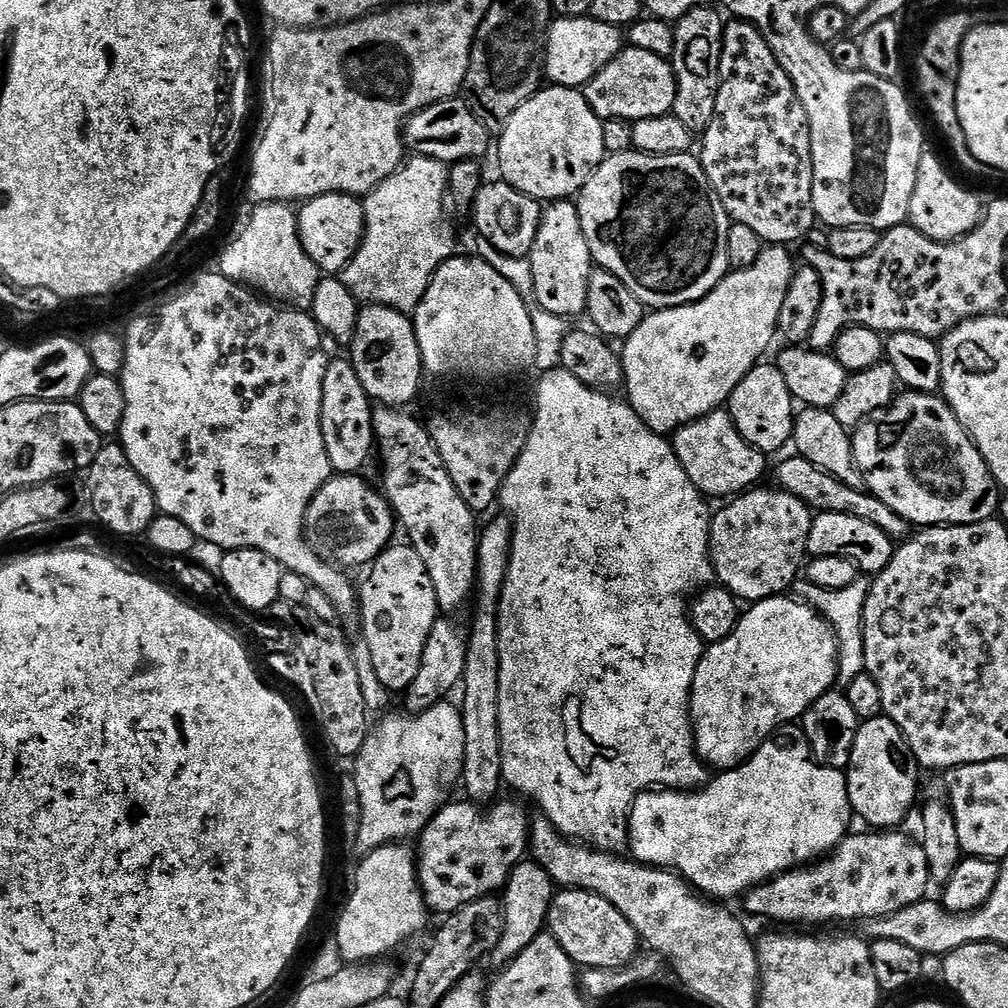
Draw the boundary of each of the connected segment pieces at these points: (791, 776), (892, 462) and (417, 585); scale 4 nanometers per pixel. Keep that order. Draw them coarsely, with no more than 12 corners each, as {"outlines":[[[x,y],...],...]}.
{"outlines":[[[785,726],[630,832],[732,902],[849,835],[847,775]],[[904,390],[851,433],[864,488],[912,526],[997,515],[948,401]],[[407,543],[359,589],[359,623],[384,688],[404,694],[438,619]]]}

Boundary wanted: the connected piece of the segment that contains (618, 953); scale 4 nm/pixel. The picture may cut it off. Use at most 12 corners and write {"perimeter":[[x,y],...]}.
{"perimeter":[[553,895],[546,932],[584,970],[627,968],[642,948],[610,901]]}

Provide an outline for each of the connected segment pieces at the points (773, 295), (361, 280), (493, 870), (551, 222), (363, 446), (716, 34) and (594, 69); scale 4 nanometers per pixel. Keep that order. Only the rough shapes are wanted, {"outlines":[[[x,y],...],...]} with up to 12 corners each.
{"outlines":[[[784,246],[623,341],[658,435],[723,409],[777,339]],[[405,159],[363,197],[338,273],[365,305],[415,313],[457,251],[449,165]],[[512,800],[445,803],[418,836],[424,903],[499,893],[530,848]],[[571,199],[541,211],[526,259],[534,294],[565,318],[587,313],[594,265]],[[329,359],[322,442],[336,474],[374,456],[369,400],[351,359]],[[695,8],[674,24],[671,115],[694,134],[714,118],[726,20]],[[588,16],[553,19],[545,77],[583,89],[625,47]]]}

